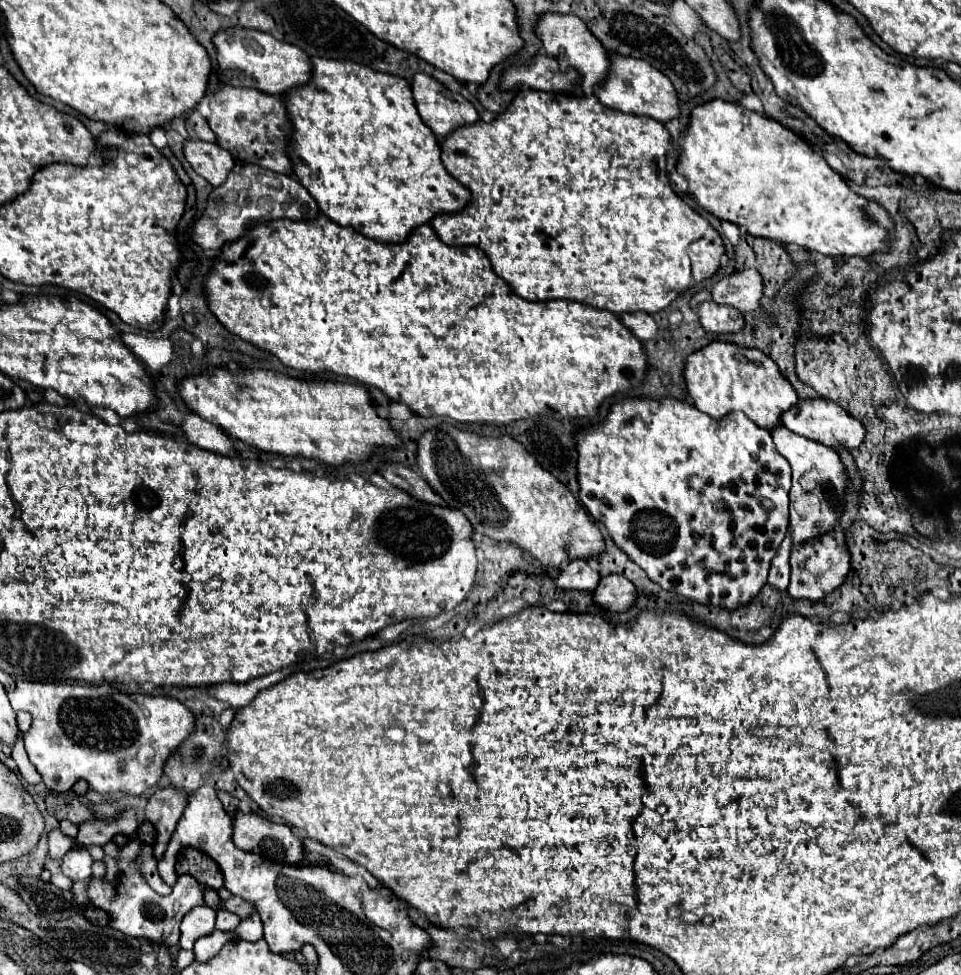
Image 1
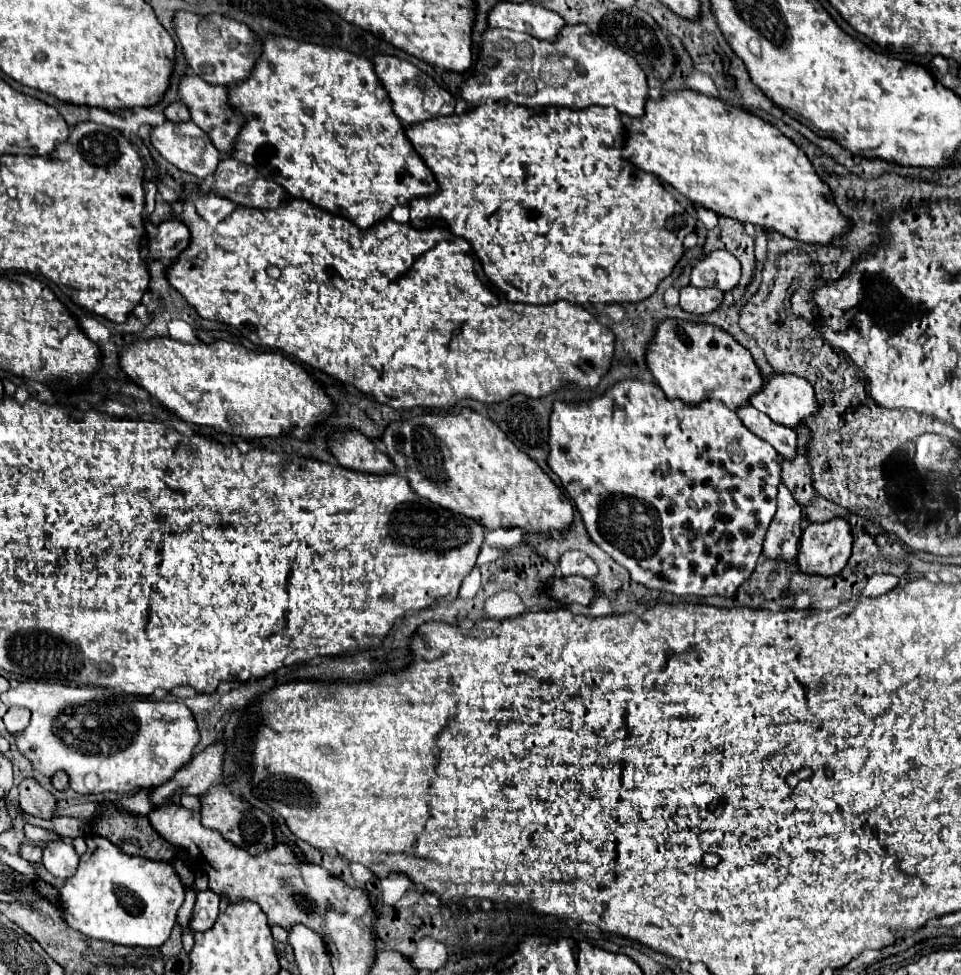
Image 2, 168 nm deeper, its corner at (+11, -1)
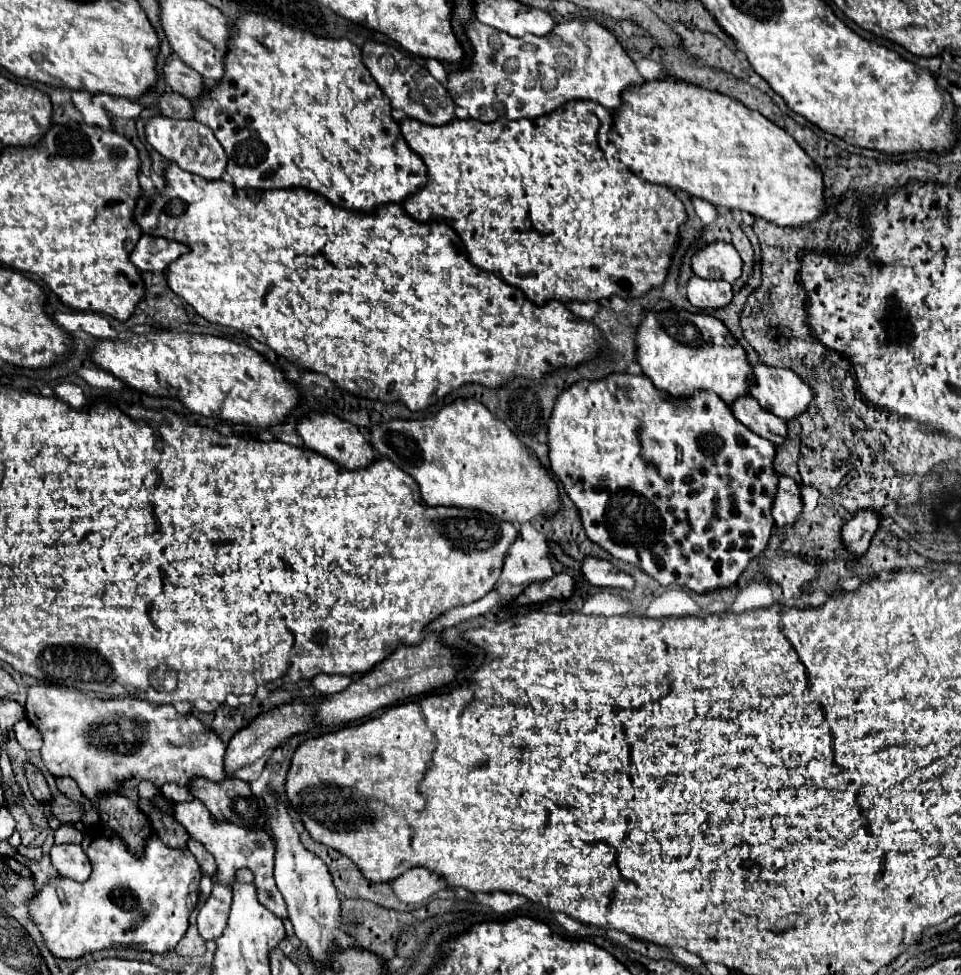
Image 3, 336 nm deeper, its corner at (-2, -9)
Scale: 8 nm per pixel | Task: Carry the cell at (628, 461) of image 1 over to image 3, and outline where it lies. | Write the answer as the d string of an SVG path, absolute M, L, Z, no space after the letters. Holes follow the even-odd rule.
M613 373L601 381L577 381L567 391L563 391L553 407L549 419L549 459L551 469L563 483L567 495L573 499L581 513L581 521L587 537L603 547L611 557L625 561L633 567L639 567L651 579L661 583L663 587L681 585L695 593L711 593L719 589L727 589L737 583L737 579L745 573L747 565L759 557L767 545L771 531L775 527L771 519L771 503L775 499L775 483L779 483L777 471L773 467L777 455L777 447L767 443L767 439L755 435L743 423L739 423L731 409L719 399L719 395L709 391L697 391L691 399L675 399L663 391L659 391L651 379L637 377L629 373Z

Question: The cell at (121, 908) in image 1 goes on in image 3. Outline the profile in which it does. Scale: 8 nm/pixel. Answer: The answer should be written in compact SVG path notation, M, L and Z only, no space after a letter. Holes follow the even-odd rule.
M97 825L85 831L83 849L89 855L93 873L85 883L77 883L65 877L59 877L45 885L31 901L29 915L43 933L47 949L59 959L77 959L83 953L109 949L109 947L129 947L149 953L167 953L183 939L189 917L199 901L199 881L201 871L195 857L189 851L177 851L163 845L157 835L147 841L147 851L143 857L131 855L121 843L119 835L113 835L107 827Z

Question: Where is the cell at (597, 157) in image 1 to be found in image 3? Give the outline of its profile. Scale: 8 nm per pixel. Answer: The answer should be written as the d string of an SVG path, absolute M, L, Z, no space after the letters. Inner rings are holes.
M571 101L563 105L563 109L559 107L559 111L553 111L551 115L543 115L539 119L517 119L517 121L505 121L505 123L503 119L495 123L479 123L477 119L465 119L465 121L453 119L451 123L439 125L439 127L425 125L415 119L403 119L399 127L401 127L405 141L425 161L427 177L429 177L427 185L403 203L403 209L419 223L443 221L455 227L457 235L463 239L463 245L467 247L471 263L475 263L483 271L491 271L499 275L499 279L503 279L509 285L519 287L527 295L527 299L531 299L535 305L545 305L551 299L557 299L561 303L573 303L573 301L587 303L587 301L601 301L601 299L611 299L611 297L637 299L665 283L673 253L679 247L679 229L687 221L685 207L669 187L643 181L641 177L633 175L619 163L619 155L611 145L613 113L601 107L599 103Z

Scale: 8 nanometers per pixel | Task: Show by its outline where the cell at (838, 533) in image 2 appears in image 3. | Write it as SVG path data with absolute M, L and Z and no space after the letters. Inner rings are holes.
M859 511L851 521L841 527L841 541L847 551L855 557L867 553L871 537L879 525L879 515L873 511Z

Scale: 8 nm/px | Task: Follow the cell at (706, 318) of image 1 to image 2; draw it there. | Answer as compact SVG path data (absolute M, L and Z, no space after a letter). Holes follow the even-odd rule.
M686 285L680 289L680 307L688 313L710 313L722 303L722 291L716 287L698 289L694 285Z

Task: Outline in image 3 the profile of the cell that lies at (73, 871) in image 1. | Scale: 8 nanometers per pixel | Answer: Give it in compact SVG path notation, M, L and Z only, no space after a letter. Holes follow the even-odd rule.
M53 845L51 863L61 877L85 881L91 875L91 863L81 845Z

